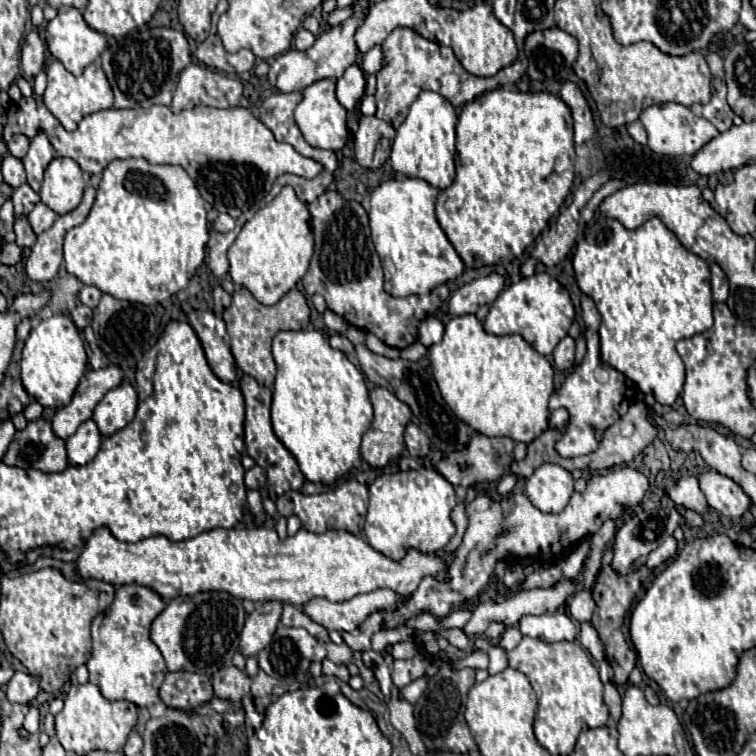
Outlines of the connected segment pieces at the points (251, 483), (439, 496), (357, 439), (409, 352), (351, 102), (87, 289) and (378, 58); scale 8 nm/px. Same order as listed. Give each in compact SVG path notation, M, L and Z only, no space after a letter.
M252 466L250 470L246 470L244 484L246 484L246 488L264 490L264 488L266 488L266 474L264 474L264 468L260 468L260 466Z
M422 468L380 474L370 484L370 504L364 526L366 540L376 552L392 560L400 560L408 548L418 548L426 554L434 554L442 550L456 534L456 526L450 520L454 506L456 494L452 484L434 470Z
M318 330L278 332L272 354L278 366L270 412L274 434L296 458L306 480L334 484L360 466L362 434L374 418L364 374L344 352L332 350Z
M414 342L412 346L400 350L400 356L406 360L420 360L424 354L426 354L426 348L420 342Z
M352 64L350 68L344 70L344 74L336 80L336 98L338 102L346 108L346 110L352 110L360 98L364 96L364 74L360 70L360 66Z
M84 286L80 290L80 302L86 304L86 306L90 306L90 308L96 308L98 306L100 296L102 296L102 292L96 286Z
M374 46L370 52L364 54L362 70L366 74L376 74L376 70L380 70L380 66L382 66L382 50L380 50L380 46Z

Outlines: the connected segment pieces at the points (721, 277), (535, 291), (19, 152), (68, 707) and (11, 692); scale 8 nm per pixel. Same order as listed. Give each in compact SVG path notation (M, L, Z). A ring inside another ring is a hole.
M710 264L710 286L712 286L712 298L716 302L724 302L728 298L728 278L722 272L722 268L718 264Z
M536 272L534 276L522 278L520 282L502 290L484 320L484 328L490 334L520 334L542 356L550 356L556 344L568 334L574 316L576 312L568 290L546 272Z
M16 134L12 136L12 140L8 142L8 150L12 156L16 158L24 158L24 154L28 152L28 146L30 146L30 140L24 136L24 134Z
M72 682L64 698L64 708L56 714L56 736L66 750L76 754L88 754L92 750L120 752L128 740L128 734L136 726L136 720L136 704L126 700L110 702L100 694L96 684Z
M14 672L14 676L6 684L6 696L10 702L28 704L38 696L38 692L40 692L38 680L26 672Z

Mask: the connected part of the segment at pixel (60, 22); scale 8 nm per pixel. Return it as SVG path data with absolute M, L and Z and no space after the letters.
M78 8L58 10L58 16L46 26L46 42L48 42L48 50L52 52L52 56L56 56L64 64L64 68L72 72L74 76L80 76L84 68L96 62L96 58L106 50L106 36L90 28Z

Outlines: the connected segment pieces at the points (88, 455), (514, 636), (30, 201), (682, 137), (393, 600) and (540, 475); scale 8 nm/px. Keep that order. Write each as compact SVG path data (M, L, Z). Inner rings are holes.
M86 420L76 430L76 434L66 440L70 464L74 464L74 466L88 464L98 454L100 442L102 442L102 434L100 434L96 422L94 420Z
M512 626L512 628L506 628L506 632L502 634L502 640L498 642L504 650L512 650L512 648L516 648L518 646L518 642L522 640L522 634L520 634L520 630L516 628L516 626Z
M22 184L14 190L12 200L14 200L16 216L22 216L22 214L28 214L40 202L40 196L28 184Z
M666 102L660 106L654 104L654 106L644 108L640 112L640 122L644 124L646 134L648 134L648 146L656 154L664 154L664 156L694 154L696 150L700 150L700 146L704 146L708 140L718 136L718 130L714 128L712 122L708 122L702 116L694 116L688 106L682 106L676 102Z
M374 590L368 594L358 594L346 602L328 602L324 598L314 598L312 602L304 604L304 612L326 630L352 632L374 610L392 610L400 602L402 598L398 594L392 594L392 590Z
M544 464L526 480L524 494L542 512L558 514L574 492L574 478L558 464Z

